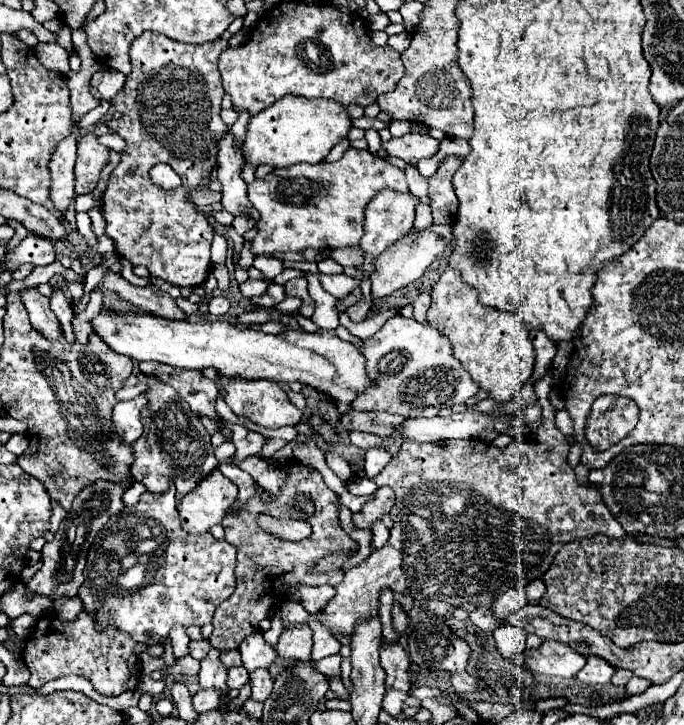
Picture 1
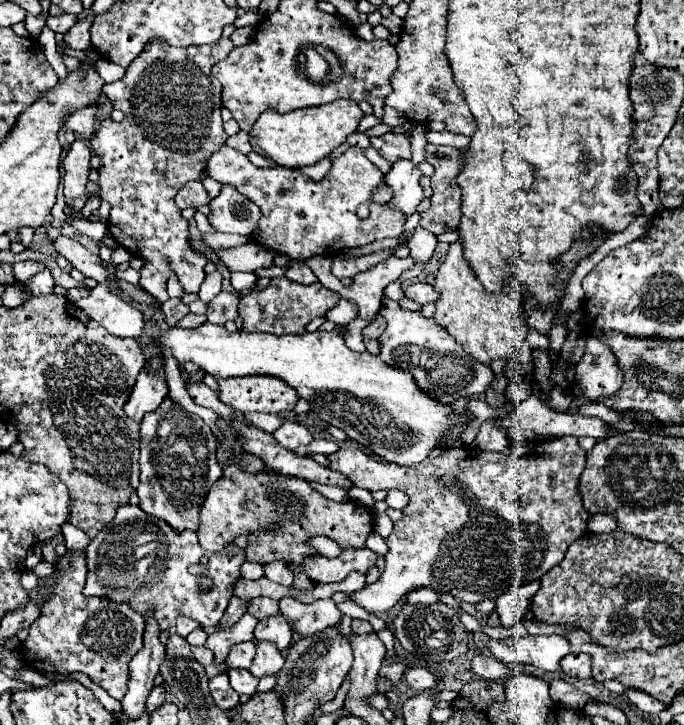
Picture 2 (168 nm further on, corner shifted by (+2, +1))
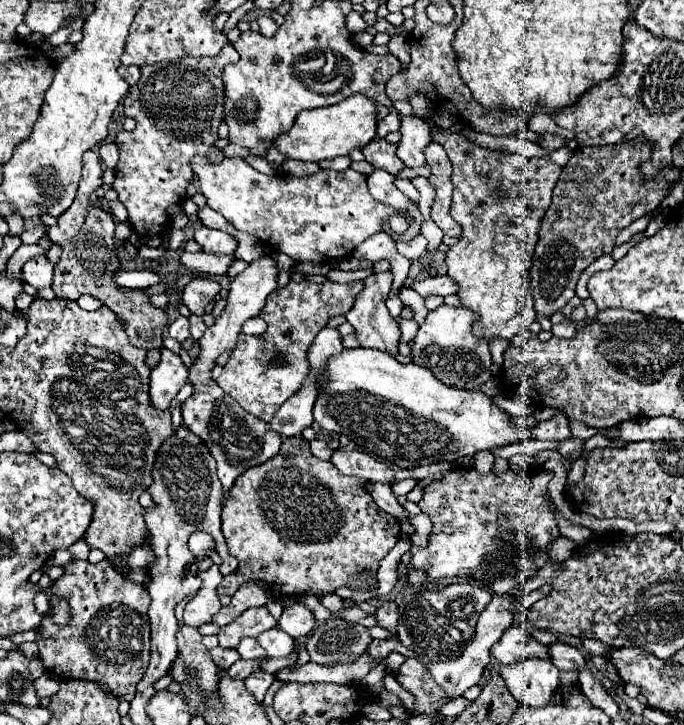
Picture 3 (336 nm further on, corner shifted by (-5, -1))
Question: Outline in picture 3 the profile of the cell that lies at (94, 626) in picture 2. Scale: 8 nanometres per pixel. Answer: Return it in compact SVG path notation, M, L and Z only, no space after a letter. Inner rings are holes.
M105 559L97 565L89 561L71 561L65 569L65 575L55 581L51 589L47 589L47 597L53 595L63 597L71 605L71 621L67 627L59 627L51 623L49 615L43 615L41 621L41 637L37 639L39 645L39 659L47 667L49 673L57 675L59 679L91 679L105 683L117 697L127 693L135 693L143 671L147 671L149 663L149 593L143 585L131 583L123 573L119 573L111 563Z

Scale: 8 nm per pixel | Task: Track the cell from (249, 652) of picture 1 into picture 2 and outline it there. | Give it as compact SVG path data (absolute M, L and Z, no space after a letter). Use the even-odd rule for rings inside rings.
M282 615L268 617L258 623L254 637L256 641L272 641L280 651L284 651L292 643L292 629Z

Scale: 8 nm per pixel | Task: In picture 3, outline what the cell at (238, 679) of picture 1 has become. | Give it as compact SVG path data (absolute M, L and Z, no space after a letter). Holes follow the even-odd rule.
M255 671L251 673L247 679L245 679L245 687L255 695L255 699L261 703L267 689L271 687L271 683L275 681L275 675L271 673L265 673L265 671Z

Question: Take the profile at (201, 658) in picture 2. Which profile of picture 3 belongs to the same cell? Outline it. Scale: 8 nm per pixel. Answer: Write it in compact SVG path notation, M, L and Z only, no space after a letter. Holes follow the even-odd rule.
M215 647L209 651L213 663L217 665L217 669L229 669L235 661L241 659L241 655L237 653L237 649L223 649L223 647Z

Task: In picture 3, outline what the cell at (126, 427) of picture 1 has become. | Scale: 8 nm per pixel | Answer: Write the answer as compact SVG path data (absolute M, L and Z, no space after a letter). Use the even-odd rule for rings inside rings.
M161 349L161 361L151 371L151 403L157 409L169 409L169 403L187 383L187 367L181 357L169 349Z

